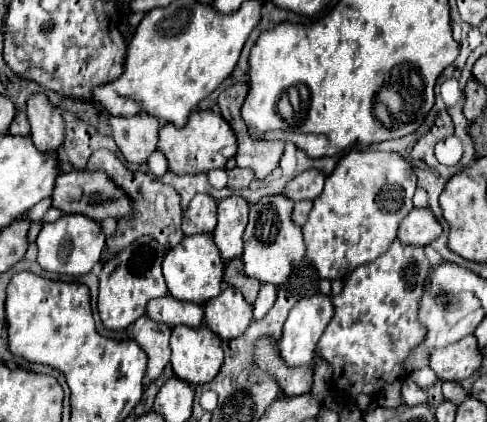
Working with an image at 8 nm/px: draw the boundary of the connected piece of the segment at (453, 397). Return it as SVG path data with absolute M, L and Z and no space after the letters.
M443 382L443 396L445 400L451 400L453 404L461 404L467 398L467 392L459 382Z

